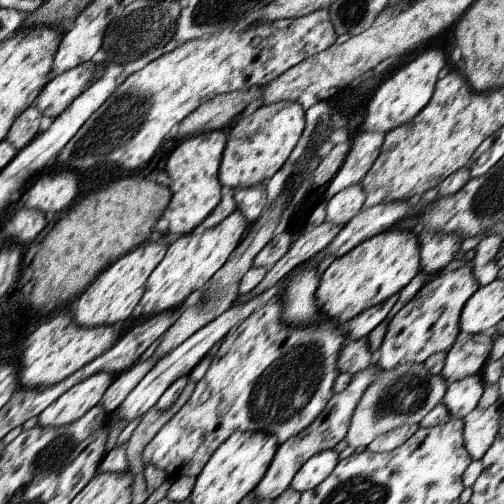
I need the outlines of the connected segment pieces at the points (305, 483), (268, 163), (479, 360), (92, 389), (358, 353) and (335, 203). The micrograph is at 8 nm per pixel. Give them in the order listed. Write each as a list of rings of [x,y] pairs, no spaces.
[[[334,449],[326,450],[312,456],[312,458],[298,470],[289,488],[301,494],[315,488],[322,480],[325,480],[332,474],[332,470],[334,470],[339,461],[340,456]]]
[[[281,101],[253,106],[243,113],[227,131],[230,138],[218,168],[221,187],[235,190],[251,188],[272,178],[289,160],[306,128],[305,111],[302,101]]]
[[[490,333],[461,334],[448,350],[441,376],[446,382],[458,382],[468,376],[481,375],[488,365],[493,348]]]
[[[100,372],[72,386],[38,416],[40,427],[65,427],[85,416],[97,406],[112,384],[114,375]]]
[[[367,337],[344,343],[344,348],[340,350],[340,356],[338,356],[340,374],[334,382],[334,393],[343,392],[344,388],[348,388],[352,376],[356,376],[358,372],[364,371],[364,368],[372,364],[371,356]]]
[[[360,183],[338,192],[326,205],[326,222],[346,224],[363,209],[366,194]]]

